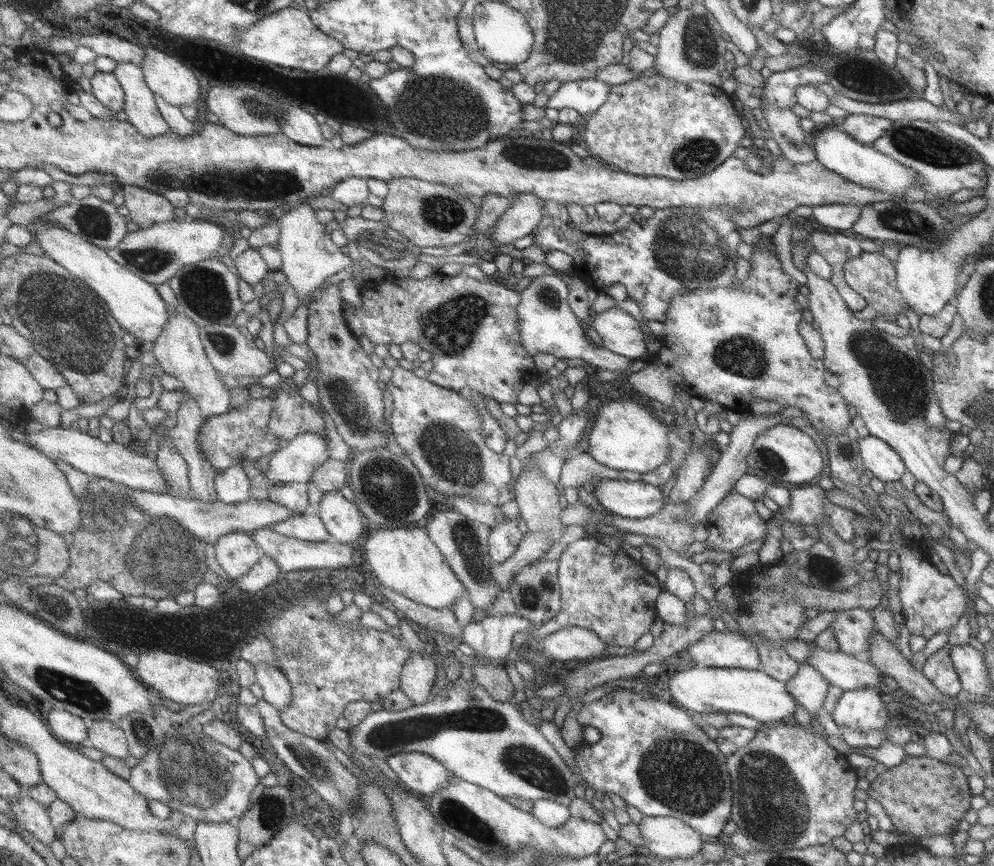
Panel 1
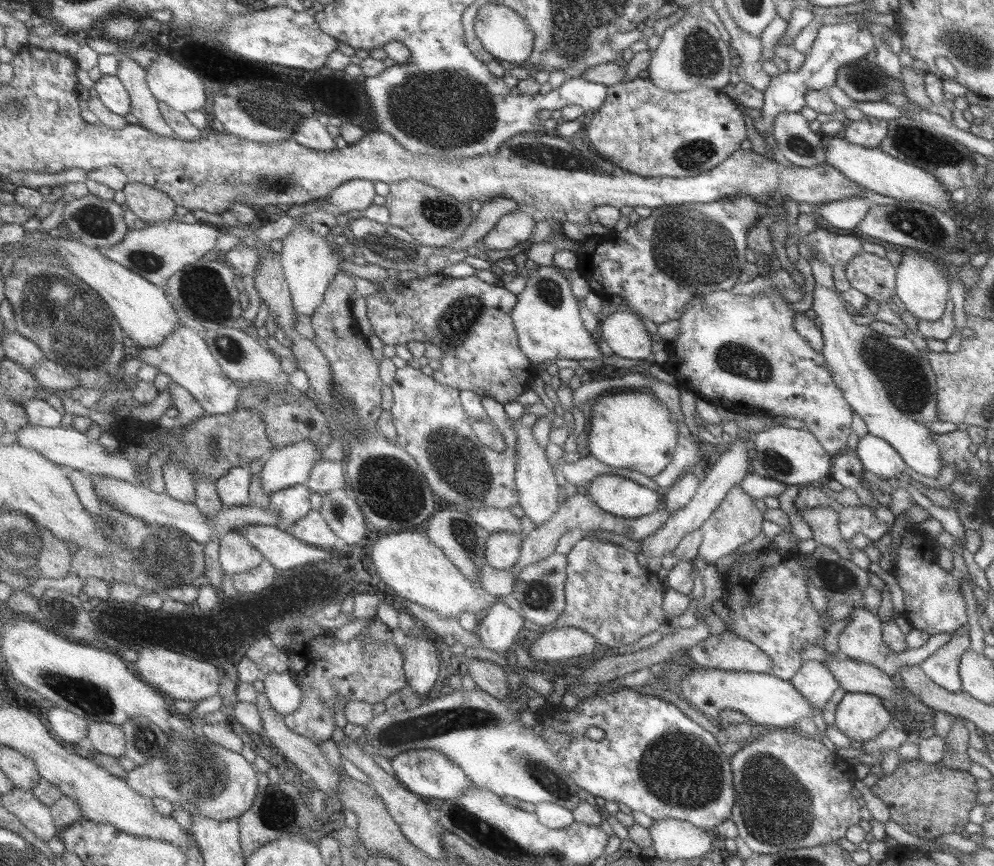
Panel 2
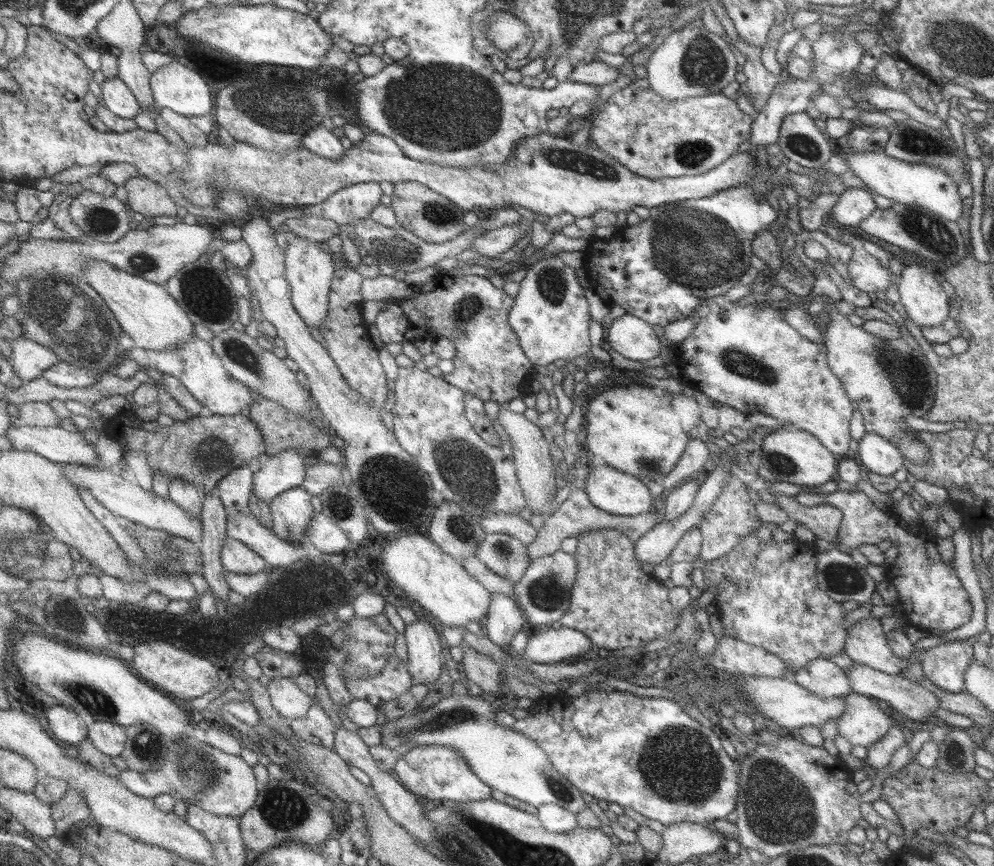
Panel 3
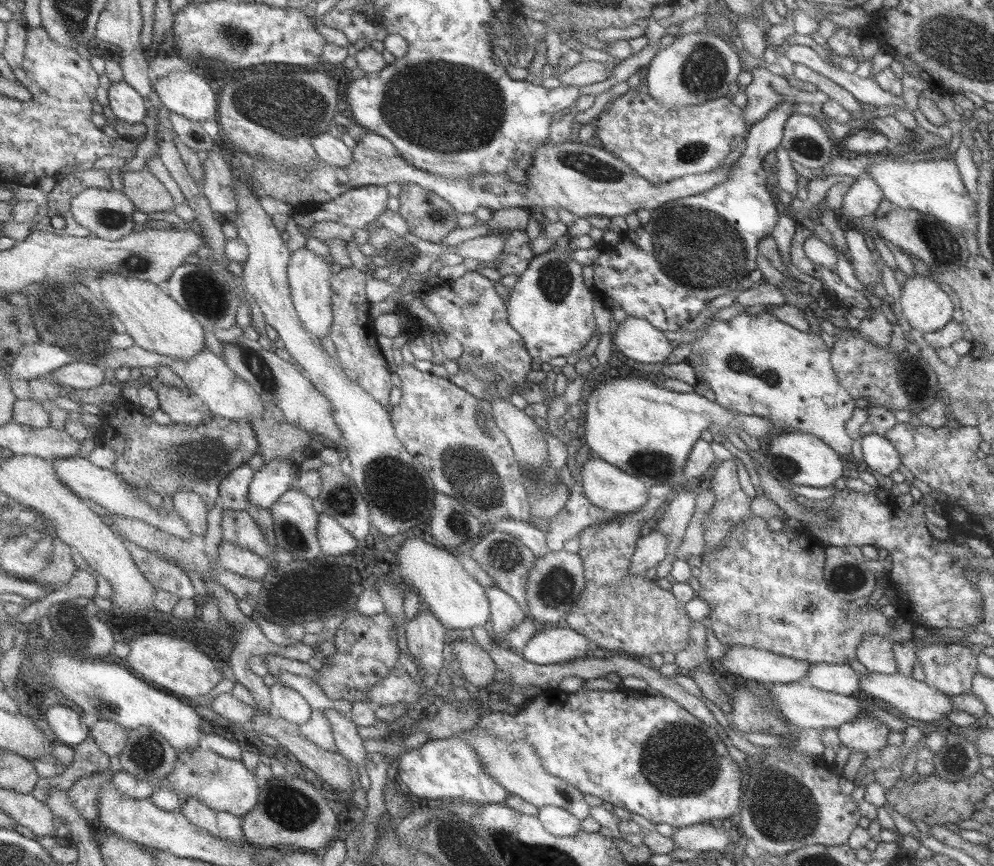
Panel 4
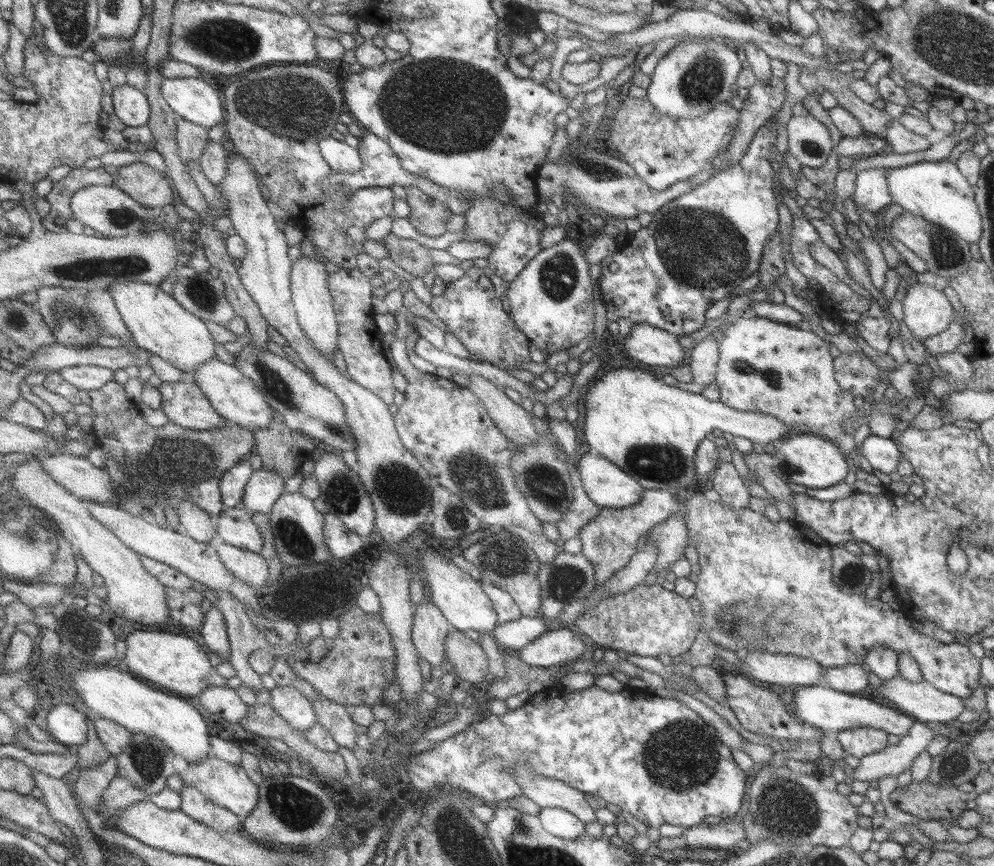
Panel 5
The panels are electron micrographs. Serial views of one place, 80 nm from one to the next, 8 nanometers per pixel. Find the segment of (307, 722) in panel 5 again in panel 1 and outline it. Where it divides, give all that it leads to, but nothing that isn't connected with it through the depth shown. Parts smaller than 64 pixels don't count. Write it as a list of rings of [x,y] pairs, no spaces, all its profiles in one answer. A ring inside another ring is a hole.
[[[255,666],[256,683],[262,689],[263,700],[277,708],[285,710],[292,701],[292,684],[287,675],[277,666]]]

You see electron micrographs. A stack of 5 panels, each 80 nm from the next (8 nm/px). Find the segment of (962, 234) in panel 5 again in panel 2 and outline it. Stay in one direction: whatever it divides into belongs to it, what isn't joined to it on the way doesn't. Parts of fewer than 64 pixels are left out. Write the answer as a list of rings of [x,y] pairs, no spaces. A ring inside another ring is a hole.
[[[841,135],[831,136],[825,147],[823,147],[823,154],[825,154],[825,164],[832,166],[848,178],[875,194],[881,196],[890,196],[893,200],[901,202],[920,202],[926,204],[939,212],[945,210],[957,209],[952,204],[951,193],[947,194],[944,188],[937,182],[937,179],[930,175],[930,172],[913,166],[910,162],[901,162],[895,158],[889,157],[884,151],[878,148],[868,148],[847,143]]]

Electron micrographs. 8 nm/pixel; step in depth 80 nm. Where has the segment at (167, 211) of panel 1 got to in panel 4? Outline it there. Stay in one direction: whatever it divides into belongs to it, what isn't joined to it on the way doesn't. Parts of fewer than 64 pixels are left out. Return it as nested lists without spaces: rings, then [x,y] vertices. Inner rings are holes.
[[[144,166],[137,171],[121,174],[124,193],[133,201],[138,211],[150,216],[160,216],[175,208],[173,196],[159,180]]]

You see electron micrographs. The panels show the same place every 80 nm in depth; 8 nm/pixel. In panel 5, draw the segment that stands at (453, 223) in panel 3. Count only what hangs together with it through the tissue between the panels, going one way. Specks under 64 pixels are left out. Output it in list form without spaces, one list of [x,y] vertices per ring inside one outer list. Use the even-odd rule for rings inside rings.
[[[407,188],[406,201],[411,208],[408,219],[425,236],[438,237],[448,231],[452,211],[438,200],[425,194],[420,188]]]

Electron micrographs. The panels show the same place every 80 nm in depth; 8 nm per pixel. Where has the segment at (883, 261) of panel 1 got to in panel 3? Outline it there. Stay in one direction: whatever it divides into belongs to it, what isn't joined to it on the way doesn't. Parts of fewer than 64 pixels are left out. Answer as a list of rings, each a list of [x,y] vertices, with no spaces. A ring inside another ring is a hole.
[[[848,236],[848,239],[851,254],[846,266],[850,285],[868,295],[885,292],[885,288],[893,282],[889,269],[881,266],[863,249],[859,236]]]

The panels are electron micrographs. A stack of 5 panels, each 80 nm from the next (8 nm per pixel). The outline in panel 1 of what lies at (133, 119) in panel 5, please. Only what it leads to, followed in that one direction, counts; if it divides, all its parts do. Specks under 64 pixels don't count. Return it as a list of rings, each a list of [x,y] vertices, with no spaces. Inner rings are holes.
[[[97,71],[90,84],[92,86],[91,92],[101,101],[101,104],[115,112],[124,110],[126,94],[114,72],[103,73]]]

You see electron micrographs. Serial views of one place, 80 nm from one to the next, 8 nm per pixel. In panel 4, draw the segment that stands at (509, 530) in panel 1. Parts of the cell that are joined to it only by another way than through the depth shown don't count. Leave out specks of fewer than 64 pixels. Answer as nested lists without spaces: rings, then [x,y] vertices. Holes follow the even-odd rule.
[[[493,531],[485,535],[469,551],[472,557],[481,565],[483,570],[496,582],[496,586],[513,596],[521,605],[521,610],[527,614],[527,601],[525,585],[528,580],[528,572],[536,561],[536,555],[532,553],[518,538],[512,534]]]

